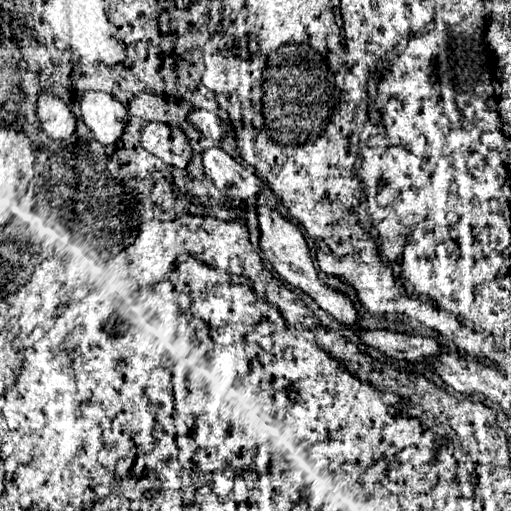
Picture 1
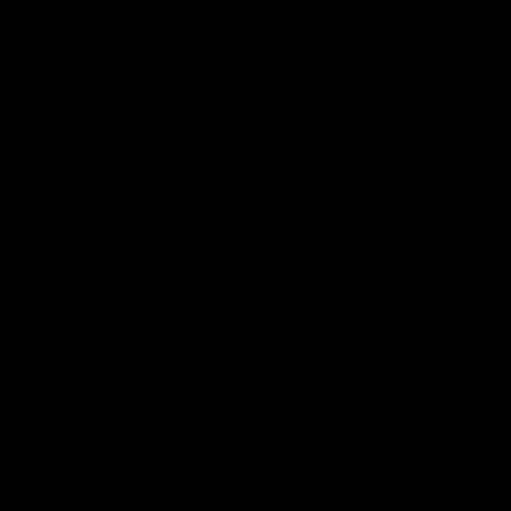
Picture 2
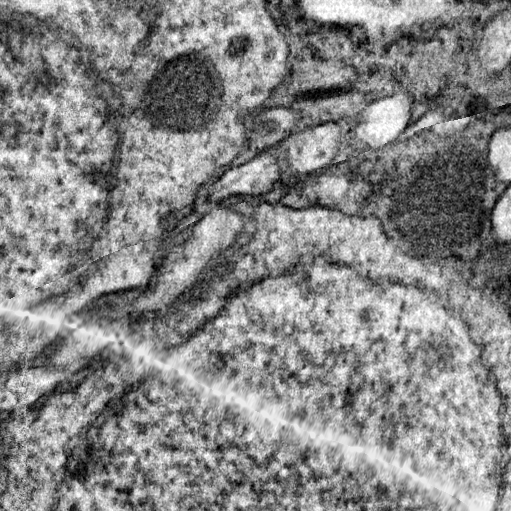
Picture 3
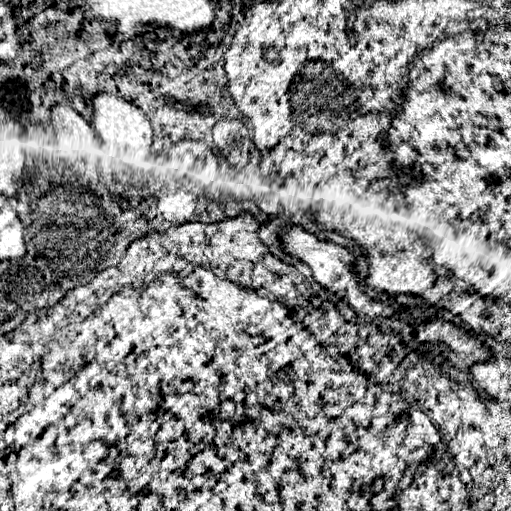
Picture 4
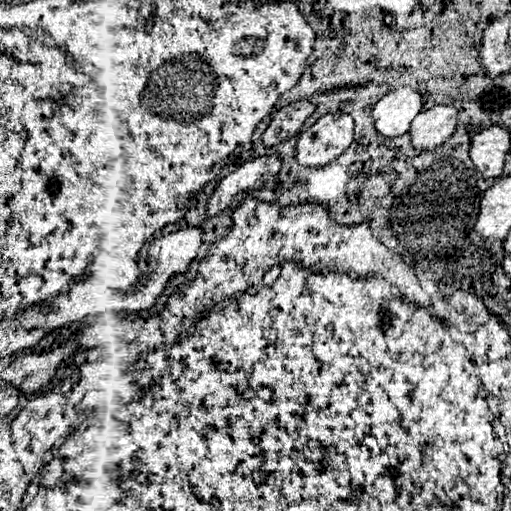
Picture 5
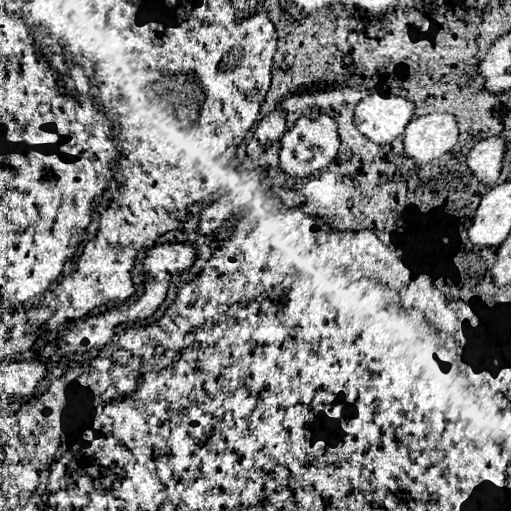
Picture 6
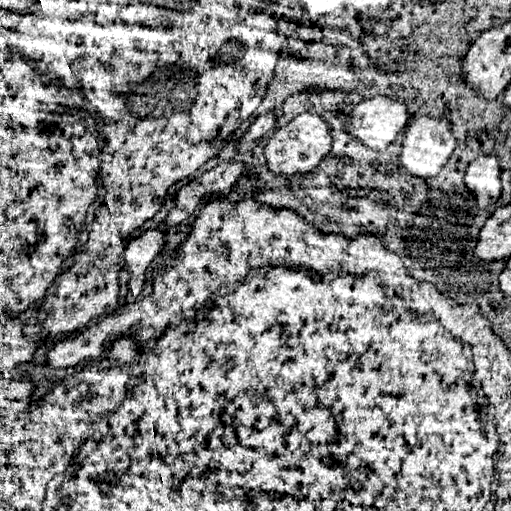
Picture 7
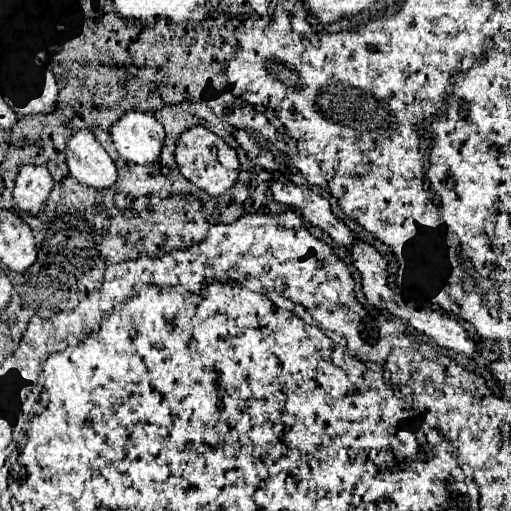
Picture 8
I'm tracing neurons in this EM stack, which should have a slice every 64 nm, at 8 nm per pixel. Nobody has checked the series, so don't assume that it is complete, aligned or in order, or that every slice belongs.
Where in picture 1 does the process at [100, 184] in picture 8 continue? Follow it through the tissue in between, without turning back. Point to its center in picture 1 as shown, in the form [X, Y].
[57, 122]

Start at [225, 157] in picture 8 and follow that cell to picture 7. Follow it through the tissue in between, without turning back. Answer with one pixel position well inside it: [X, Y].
[301, 144]

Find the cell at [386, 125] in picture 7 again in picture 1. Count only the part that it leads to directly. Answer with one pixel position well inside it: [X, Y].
[104, 115]

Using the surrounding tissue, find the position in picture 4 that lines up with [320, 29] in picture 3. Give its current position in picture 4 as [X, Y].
[189, 38]

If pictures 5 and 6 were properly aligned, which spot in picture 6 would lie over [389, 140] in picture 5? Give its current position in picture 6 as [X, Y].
[385, 142]

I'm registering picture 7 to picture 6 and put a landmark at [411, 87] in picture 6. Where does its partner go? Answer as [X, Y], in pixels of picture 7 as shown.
[411, 81]

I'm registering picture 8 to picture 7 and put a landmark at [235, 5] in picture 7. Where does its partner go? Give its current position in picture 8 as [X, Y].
[268, 17]

